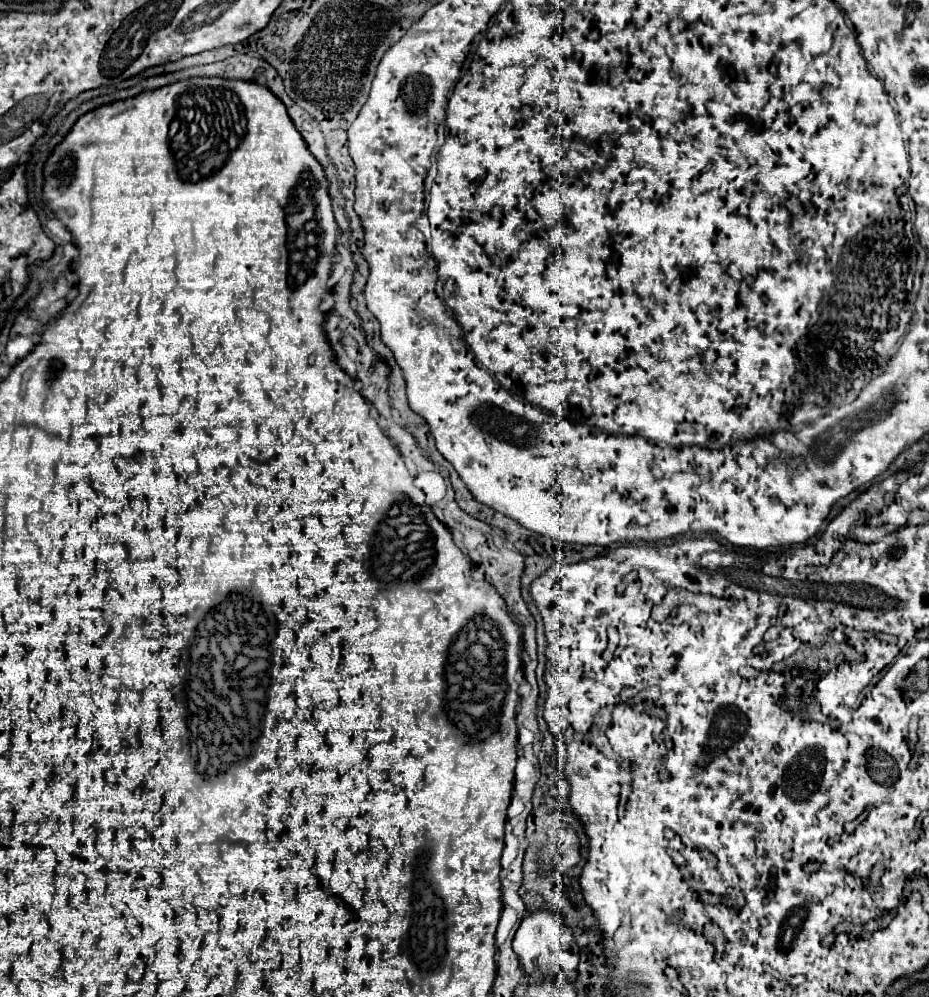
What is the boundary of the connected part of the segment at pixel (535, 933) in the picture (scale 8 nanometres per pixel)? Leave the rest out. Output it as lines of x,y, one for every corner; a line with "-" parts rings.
532,909
526,913
522,919
516,935
512,949
520,957
520,963
530,975
530,981
536,981
538,977
550,975
550,973
562,973
568,975
568,979
576,979
576,967
580,961
580,951
574,939
574,933
570,927
566,927
560,919
558,913
552,909

